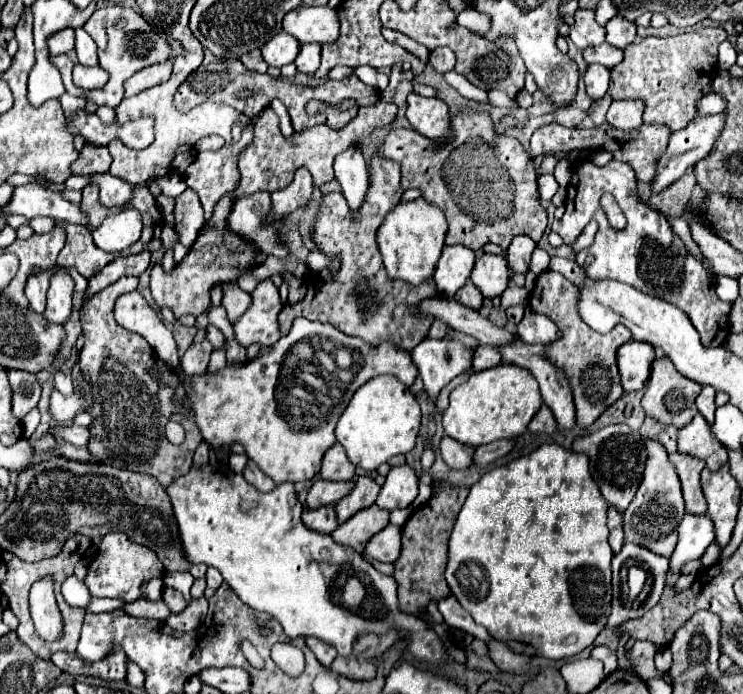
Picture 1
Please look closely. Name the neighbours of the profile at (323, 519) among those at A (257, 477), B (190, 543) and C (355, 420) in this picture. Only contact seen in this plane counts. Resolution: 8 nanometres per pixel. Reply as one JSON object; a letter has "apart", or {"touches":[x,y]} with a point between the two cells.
{"A":"apart","B":{"touches":[311,528]},"C":"apart"}

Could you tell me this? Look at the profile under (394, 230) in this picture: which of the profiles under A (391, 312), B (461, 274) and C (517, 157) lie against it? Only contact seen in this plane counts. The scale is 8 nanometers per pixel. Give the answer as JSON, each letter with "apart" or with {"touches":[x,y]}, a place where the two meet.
{"A":{"touches":[381,256]},"B":{"touches":[436,261]},"C":{"touches":[442,212]}}

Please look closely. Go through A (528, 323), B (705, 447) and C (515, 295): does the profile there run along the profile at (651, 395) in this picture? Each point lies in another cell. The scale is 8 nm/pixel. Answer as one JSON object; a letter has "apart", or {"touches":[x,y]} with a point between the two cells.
{"A":"apart","B":{"touches":[689,422]},"C":"apart"}

